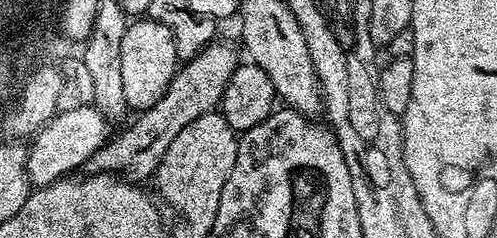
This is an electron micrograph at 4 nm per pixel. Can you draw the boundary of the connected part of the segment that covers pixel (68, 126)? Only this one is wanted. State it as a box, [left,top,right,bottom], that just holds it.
[28,107,111,188]

